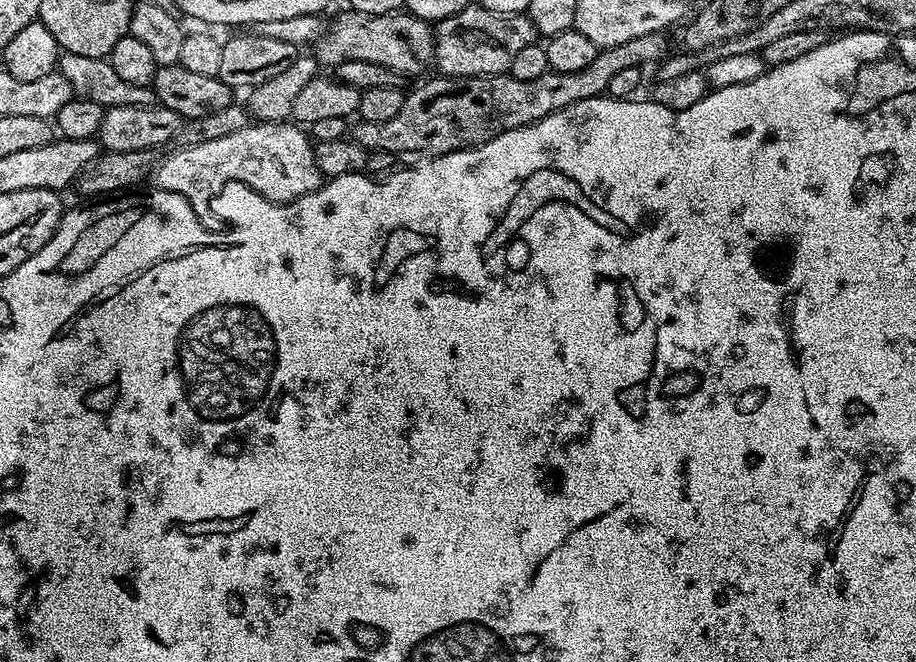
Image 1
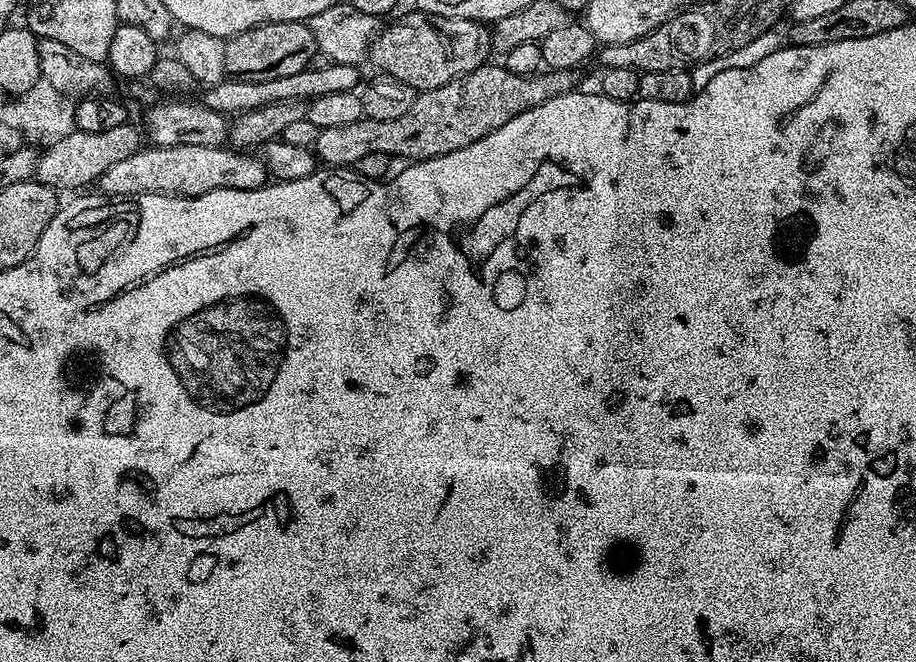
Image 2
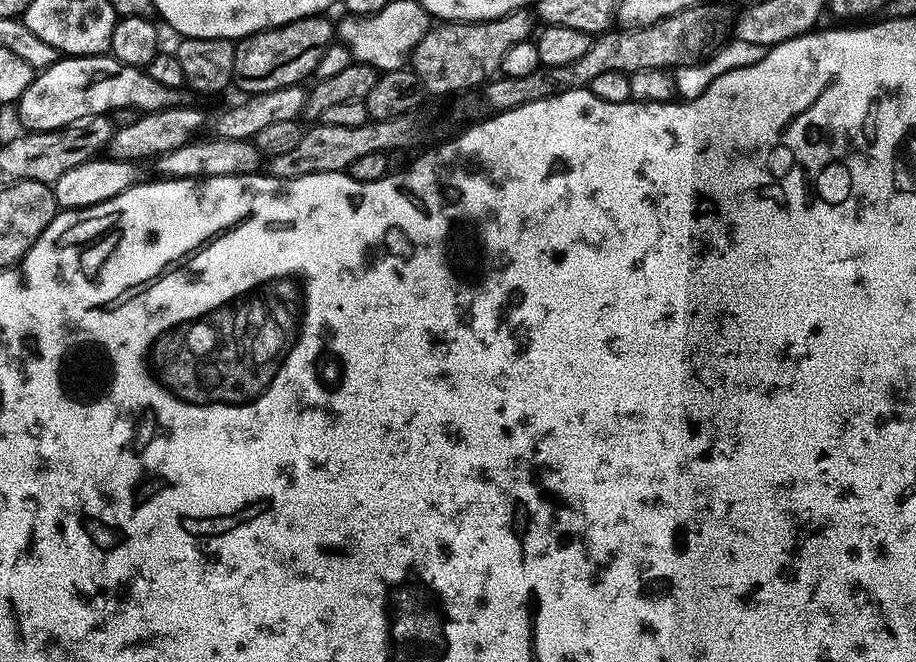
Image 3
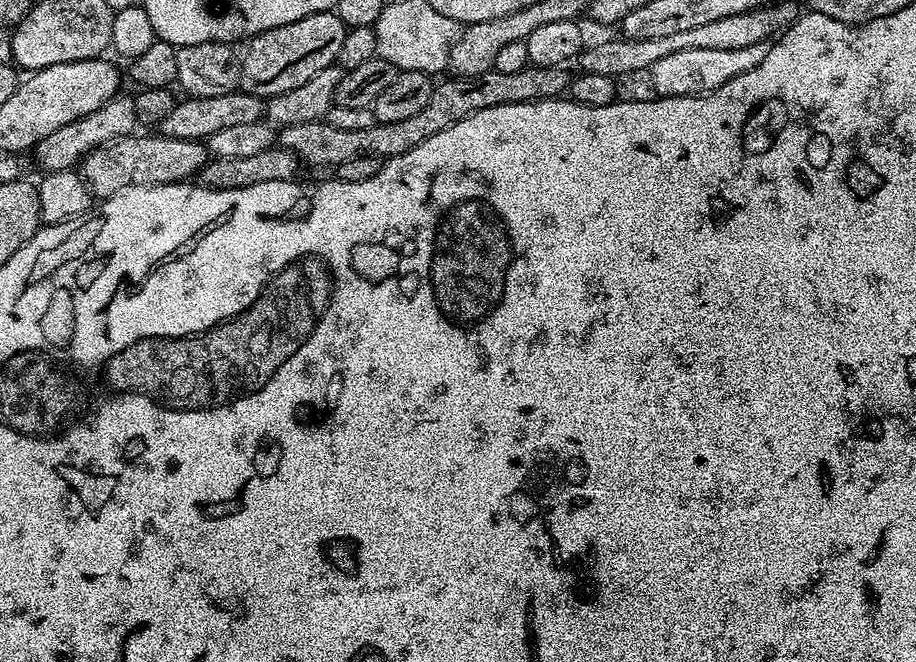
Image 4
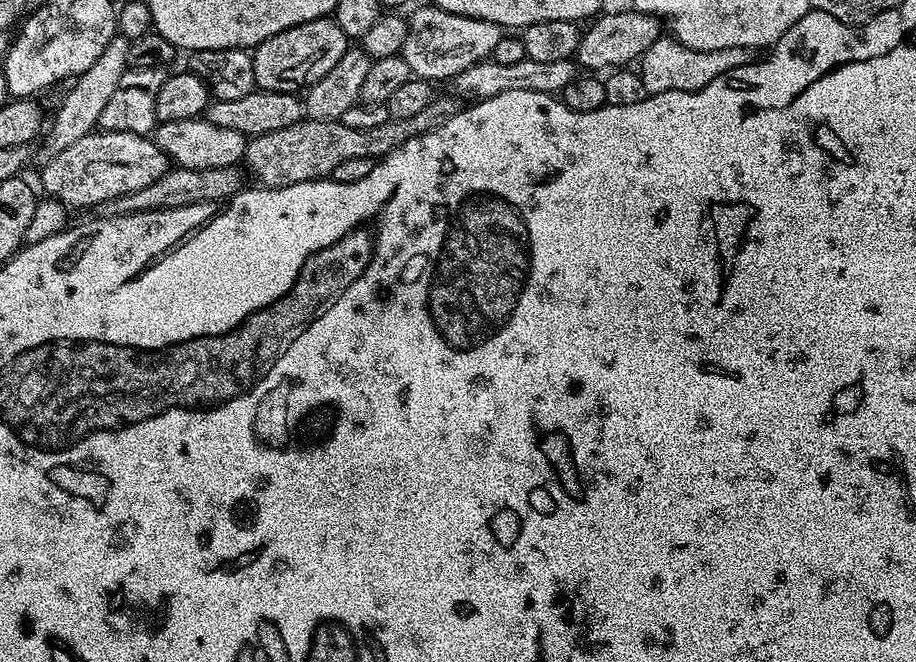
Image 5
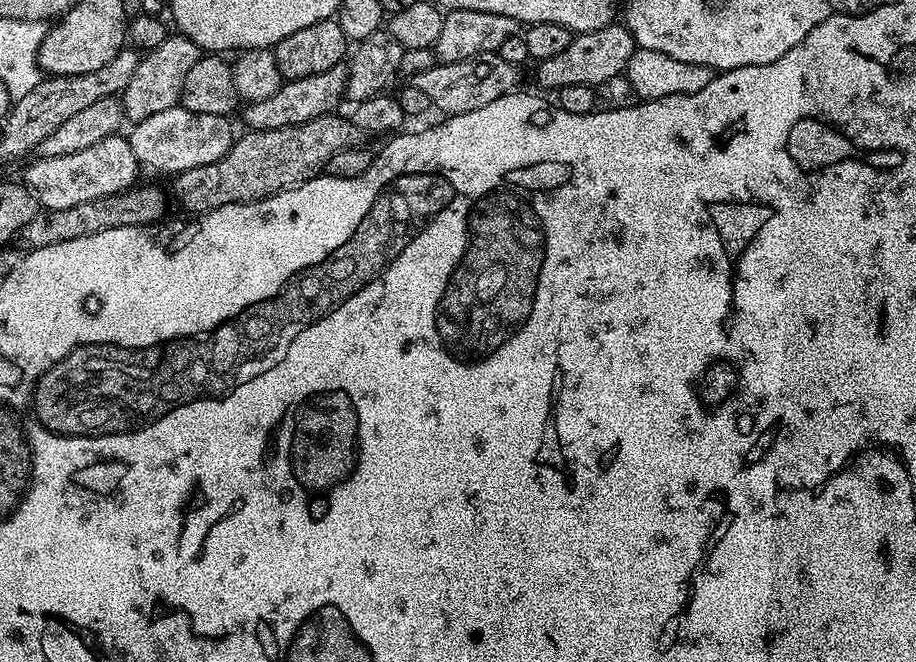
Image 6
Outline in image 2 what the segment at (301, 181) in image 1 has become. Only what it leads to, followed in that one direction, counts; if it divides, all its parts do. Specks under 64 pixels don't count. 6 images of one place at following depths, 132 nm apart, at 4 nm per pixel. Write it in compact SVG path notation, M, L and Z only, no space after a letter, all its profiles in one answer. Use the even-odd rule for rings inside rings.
M142 146L130 154L130 158L110 166L110 170L100 176L98 188L108 198L137 196L143 192L162 192L165 196L201 196L215 188L263 188L269 180L268 170L259 155L231 146Z

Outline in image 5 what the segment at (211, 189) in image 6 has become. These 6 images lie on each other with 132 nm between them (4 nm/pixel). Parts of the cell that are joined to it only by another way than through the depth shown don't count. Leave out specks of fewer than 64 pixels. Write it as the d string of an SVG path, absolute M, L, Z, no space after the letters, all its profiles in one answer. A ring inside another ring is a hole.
M437 95L420 113L401 120L389 118L382 122L382 126L370 126L370 130L354 130L354 126L346 126L341 120L305 118L283 130L251 137L242 164L247 175L251 179L253 176L256 179L253 181L265 188L285 188L307 180L323 180L331 177L338 162L346 162L349 158L370 158L375 161L379 157L390 155L395 148L402 146L402 142L418 134L438 130L438 126L459 112L461 107L461 101L455 95Z

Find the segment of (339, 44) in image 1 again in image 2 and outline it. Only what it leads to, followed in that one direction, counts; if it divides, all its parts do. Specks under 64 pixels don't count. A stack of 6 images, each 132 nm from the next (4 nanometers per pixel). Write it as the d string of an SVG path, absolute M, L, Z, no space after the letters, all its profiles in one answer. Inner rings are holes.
M412 10L401 20L393 19L392 25L381 27L370 45L370 64L383 75L398 78L417 93L429 92L438 86L446 86L470 70L478 70L489 63L488 52L493 51L491 31L481 21L454 18L453 16L429 16Z

